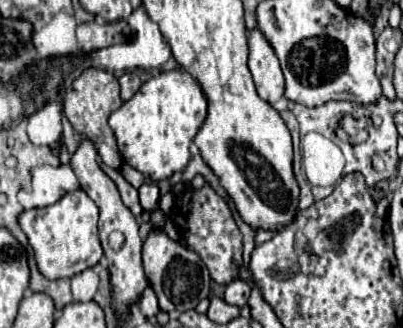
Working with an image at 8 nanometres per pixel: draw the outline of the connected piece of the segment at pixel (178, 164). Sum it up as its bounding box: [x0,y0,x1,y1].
[109,69,207,181]

